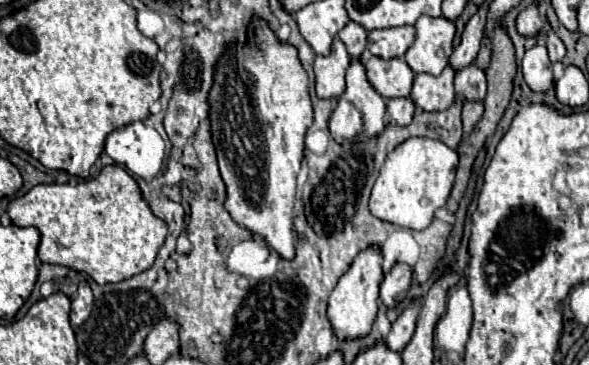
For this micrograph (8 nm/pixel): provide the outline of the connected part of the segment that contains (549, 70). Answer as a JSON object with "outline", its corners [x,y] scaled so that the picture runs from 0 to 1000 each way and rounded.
{"outline":[[[912,121],[891,142],[888,208],[895,236],[912,258],[939,241],[939,170],[932,164],[929,132],[922,121]]]}

